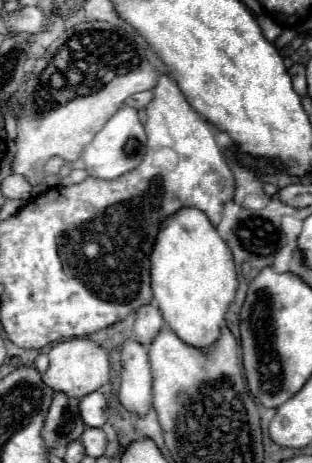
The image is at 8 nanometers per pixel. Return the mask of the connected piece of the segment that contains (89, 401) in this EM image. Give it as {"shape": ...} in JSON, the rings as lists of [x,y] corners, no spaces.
{"shape":[[[94,391],[86,397],[82,397],[80,413],[82,413],[82,421],[88,427],[102,427],[108,421],[108,407],[106,407],[104,393]]]}

